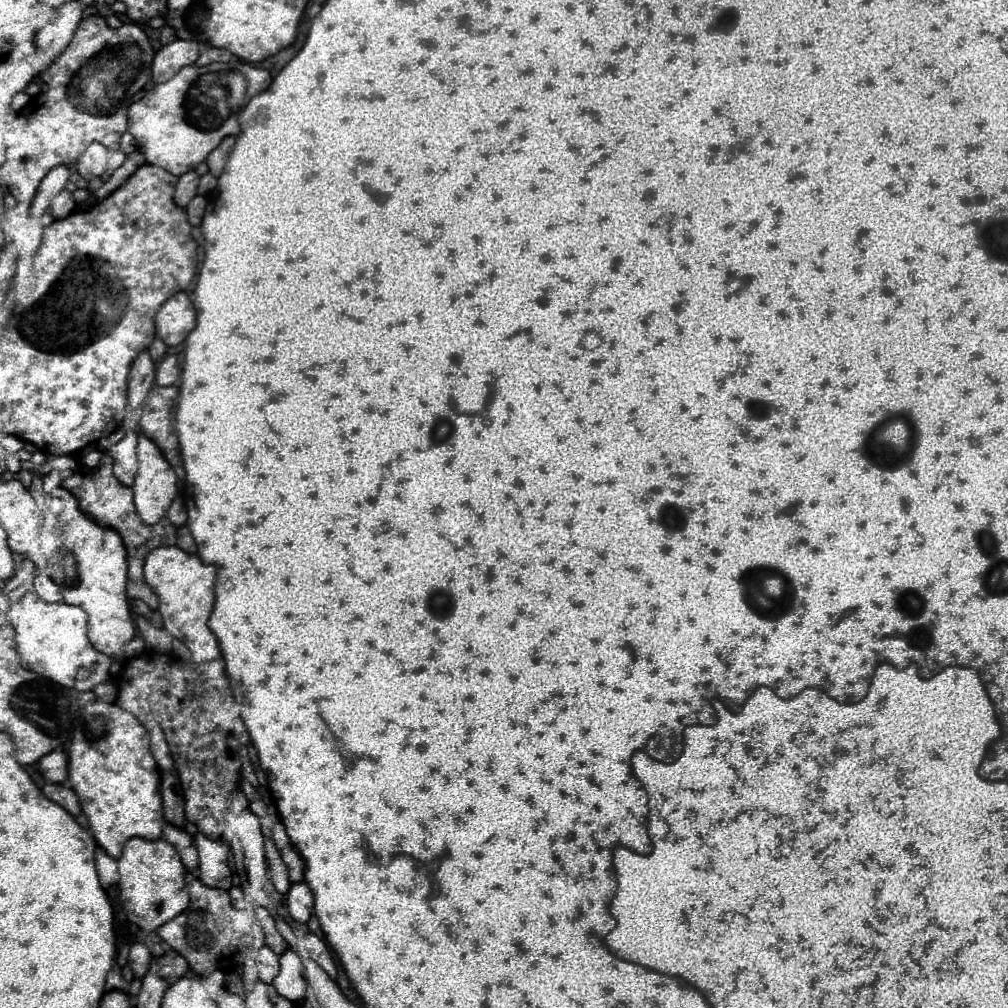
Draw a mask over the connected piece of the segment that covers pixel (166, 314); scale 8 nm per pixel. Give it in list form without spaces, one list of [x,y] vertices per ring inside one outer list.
[[[175,292],[157,312],[157,334],[167,346],[181,344],[195,328],[197,312],[185,292]]]

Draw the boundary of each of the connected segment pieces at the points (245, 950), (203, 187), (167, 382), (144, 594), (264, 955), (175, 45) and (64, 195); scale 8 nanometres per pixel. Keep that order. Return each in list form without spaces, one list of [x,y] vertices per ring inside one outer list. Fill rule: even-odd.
[[[187,876],[187,892],[191,904],[187,912],[183,910],[179,916],[169,920],[159,928],[159,936],[177,952],[181,954],[189,968],[201,976],[209,976],[215,970],[231,970],[243,962],[249,954],[251,944],[251,916],[247,910],[235,910],[231,906],[231,896],[227,890],[207,888],[197,876]],[[187,920],[187,926],[185,926]]]
[[[203,174],[201,180],[199,180],[199,188],[197,188],[197,194],[199,196],[205,196],[209,190],[213,190],[217,186],[217,178],[211,176],[211,174]]]
[[[167,356],[161,360],[157,368],[157,384],[159,386],[173,386],[179,382],[179,368],[177,368],[177,358]]]
[[[129,572],[127,596],[143,600],[149,608],[157,608],[157,596],[155,596],[153,590],[149,590],[149,586],[147,586],[147,582],[143,578],[143,572]]]
[[[261,946],[255,960],[259,968],[259,980],[271,984],[273,978],[279,974],[279,956],[275,956],[275,952],[269,946]]]
[[[175,40],[163,46],[153,58],[153,66],[151,66],[153,84],[167,82],[179,68],[195,64],[199,56],[201,56],[199,44],[193,40]]]
[[[63,190],[59,196],[55,196],[55,200],[51,202],[51,216],[55,220],[59,218],[67,218],[71,212],[75,210],[75,200],[73,200],[73,194]]]

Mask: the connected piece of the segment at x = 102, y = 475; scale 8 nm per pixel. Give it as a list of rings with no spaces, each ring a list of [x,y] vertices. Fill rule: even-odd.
[[[105,454],[99,462],[99,466],[87,470],[85,474],[77,472],[73,476],[69,476],[63,486],[73,492],[79,500],[79,506],[81,510],[93,518],[97,524],[101,526],[107,526],[107,528],[113,528],[121,534],[123,538],[123,544],[127,548],[127,558],[133,560],[139,556],[139,552],[145,548],[145,556],[153,550],[153,548],[159,548],[159,546],[173,546],[176,545],[177,535],[176,529],[172,524],[169,524],[167,520],[159,522],[157,526],[147,526],[141,522],[139,514],[137,514],[137,508],[135,508],[135,502],[133,502],[133,490],[131,486],[125,486],[125,484],[119,484],[119,480],[113,476],[113,460],[109,454]]]

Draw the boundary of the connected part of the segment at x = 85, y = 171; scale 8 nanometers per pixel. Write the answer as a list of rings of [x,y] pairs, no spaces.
[[[93,142],[75,162],[75,170],[87,180],[91,180],[95,176],[103,176],[107,170],[107,154],[109,154],[109,150],[103,144]]]

